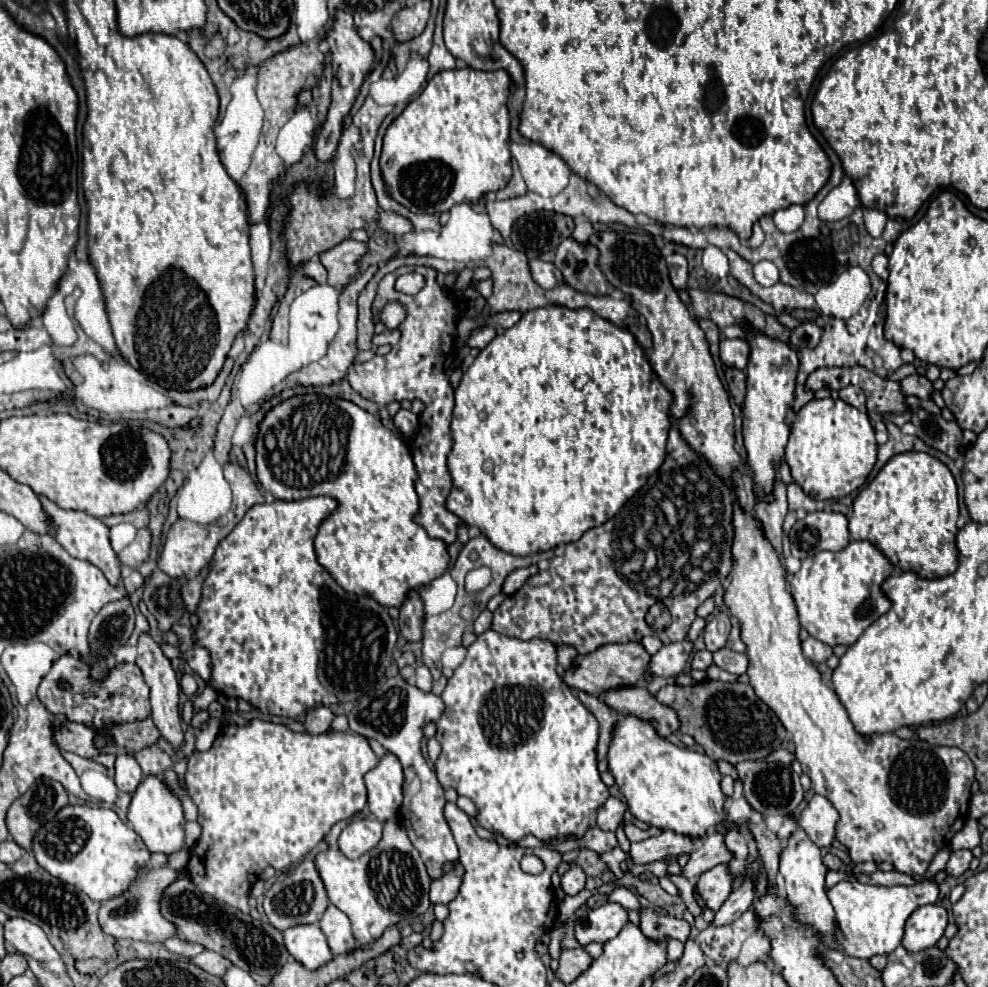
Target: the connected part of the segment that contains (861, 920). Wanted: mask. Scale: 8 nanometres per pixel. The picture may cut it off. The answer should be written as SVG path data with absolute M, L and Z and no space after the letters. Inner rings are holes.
M842 880L832 886L828 898L836 912L836 940L848 956L872 958L876 954L890 954L904 936L904 922L922 904L934 904L938 898L938 884L922 880L914 886L872 886L862 882Z

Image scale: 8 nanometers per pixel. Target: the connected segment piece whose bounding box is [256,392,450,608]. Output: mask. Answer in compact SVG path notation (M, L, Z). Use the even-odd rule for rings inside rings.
M304 394L304 396L292 396L280 404L276 404L272 410L266 412L266 416L262 418L260 426L258 426L258 436L256 436L256 476L260 482L260 488L268 494L272 494L276 500L302 500L302 498L310 498L310 496L330 496L338 502L338 508L326 516L320 522L318 534L314 538L314 548L316 548L316 558L318 562L332 574L332 578L346 590L358 596L370 596L376 602L380 602L382 606L400 606L406 600L406 594L412 588L420 588L424 584L430 584L436 576L442 576L448 570L448 550L446 544L442 540L434 540L430 538L422 526L418 526L414 522L414 516L418 514L418 494L414 492L414 484L416 484L416 468L412 462L412 454L408 450L408 446L396 436L392 434L388 428L382 426L380 416L368 414L366 410L358 408L354 402L350 400L342 400L342 398L330 398L324 394Z

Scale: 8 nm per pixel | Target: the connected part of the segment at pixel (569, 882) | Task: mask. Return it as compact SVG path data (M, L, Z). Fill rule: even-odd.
M570 866L570 870L562 876L562 890L568 896L576 896L586 884L586 874L582 872L580 866Z

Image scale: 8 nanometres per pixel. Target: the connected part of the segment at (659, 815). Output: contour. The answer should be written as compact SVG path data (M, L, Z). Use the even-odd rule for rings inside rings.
M636 716L622 718L614 728L614 738L608 750L608 768L626 798L626 804L636 820L656 826L660 830L672 830L682 836L702 838L714 826L722 826L724 844L730 852L728 870L734 878L746 872L744 878L754 882L758 894L758 880L762 878L762 862L748 862L750 858L750 834L738 824L730 822L724 810L724 792L720 788L722 774L714 760L688 747L679 747L660 738L650 722Z

